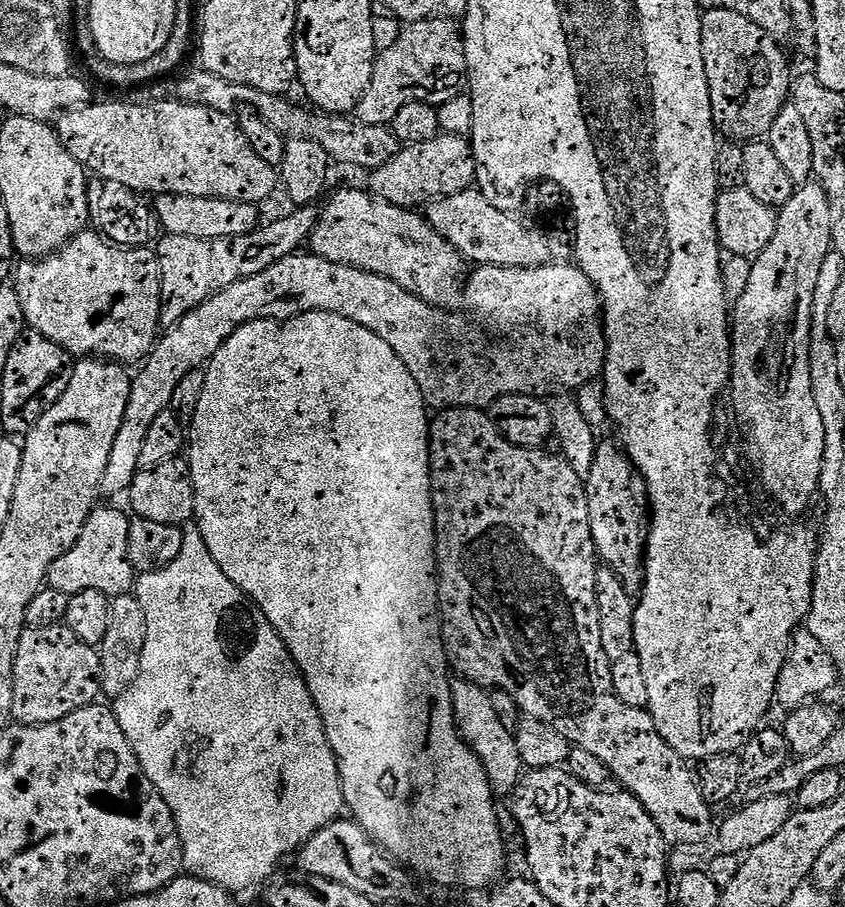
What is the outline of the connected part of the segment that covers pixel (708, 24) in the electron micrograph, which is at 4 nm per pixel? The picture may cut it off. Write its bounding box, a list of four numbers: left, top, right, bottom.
[701,8,790,142]

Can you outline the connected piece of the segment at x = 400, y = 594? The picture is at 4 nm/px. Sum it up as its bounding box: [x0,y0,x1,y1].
[186,312,504,889]

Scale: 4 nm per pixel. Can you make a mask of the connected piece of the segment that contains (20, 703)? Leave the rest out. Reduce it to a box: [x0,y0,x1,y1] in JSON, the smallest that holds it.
[13,622,101,724]

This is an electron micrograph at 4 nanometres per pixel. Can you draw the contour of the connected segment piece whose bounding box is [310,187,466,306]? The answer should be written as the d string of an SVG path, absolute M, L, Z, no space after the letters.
M340 188L332 197L327 197L328 205L320 208L320 217L312 231L310 248L313 253L330 262L338 262L342 266L354 266L358 270L366 270L378 274L382 278L390 278L390 282L398 282L402 290L422 298L422 302L437 306L452 306L462 296L462 276L460 271L466 267L465 261L459 252L430 226L419 211L411 208L399 208L388 203L387 200L378 200L371 191L360 188Z

